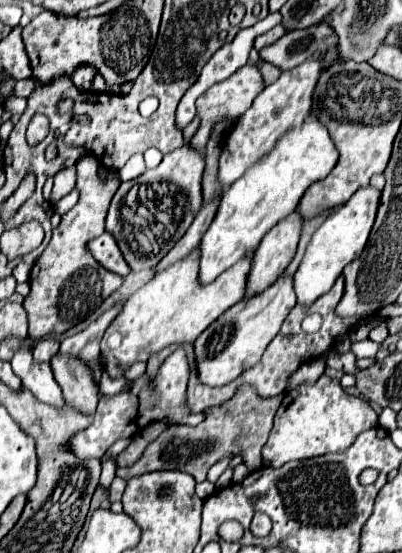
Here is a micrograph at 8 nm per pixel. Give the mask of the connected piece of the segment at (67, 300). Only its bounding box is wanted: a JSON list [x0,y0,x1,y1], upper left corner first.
[24,157,122,339]

